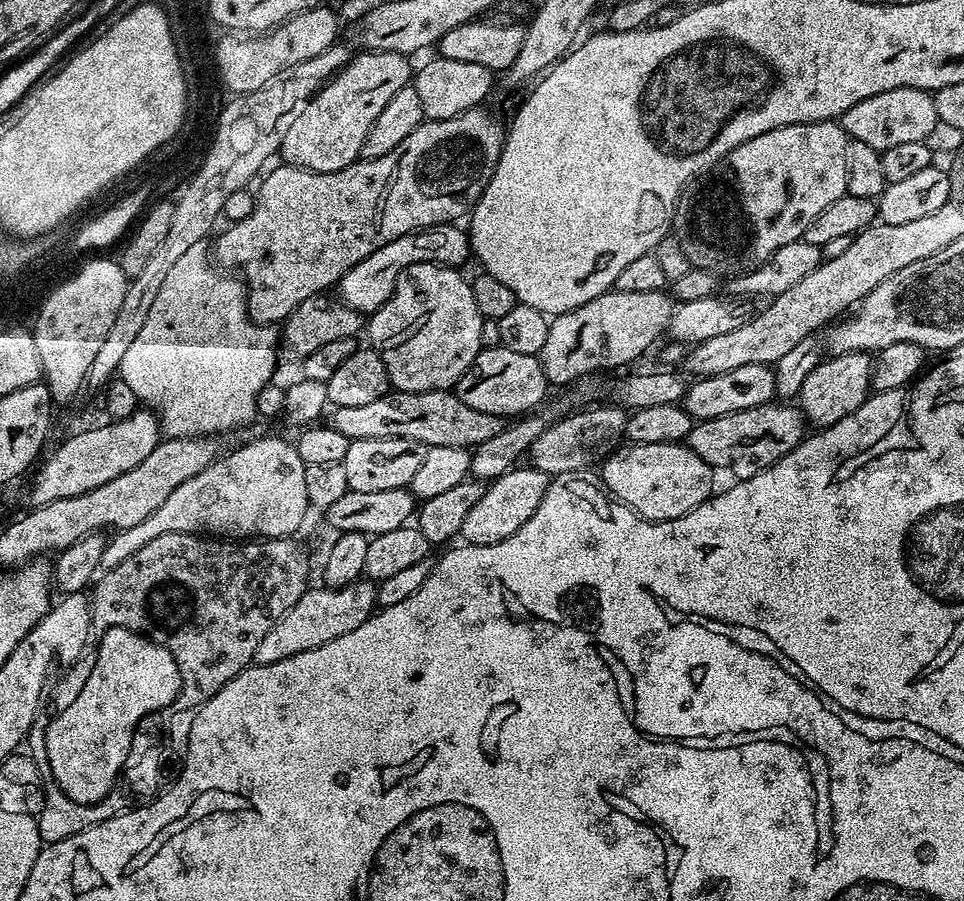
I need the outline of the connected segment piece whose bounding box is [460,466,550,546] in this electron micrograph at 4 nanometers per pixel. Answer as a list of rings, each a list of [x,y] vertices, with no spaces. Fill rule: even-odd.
[[[517,466],[491,481],[482,494],[482,502],[477,502],[470,509],[470,514],[466,514],[466,522],[462,522],[460,536],[463,543],[490,546],[494,542],[510,538],[510,534],[526,526],[534,510],[538,510],[538,502],[542,502],[542,494],[546,494],[549,479],[542,470],[531,466]]]

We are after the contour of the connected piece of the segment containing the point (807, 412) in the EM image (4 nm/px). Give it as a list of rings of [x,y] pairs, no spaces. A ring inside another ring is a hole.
[[[851,352],[841,356],[829,355],[821,359],[814,370],[802,382],[802,390],[798,397],[798,407],[804,414],[804,419],[809,425],[817,429],[829,428],[832,424],[842,422],[858,406],[862,406],[870,395],[872,387],[872,361],[873,357],[866,352]]]

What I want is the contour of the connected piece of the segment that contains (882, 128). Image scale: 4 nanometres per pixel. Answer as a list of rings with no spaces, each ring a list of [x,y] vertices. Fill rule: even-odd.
[[[899,88],[886,90],[886,94],[874,94],[874,98],[858,102],[858,106],[850,106],[838,120],[847,136],[866,142],[866,146],[874,146],[879,153],[890,150],[890,146],[899,146],[901,142],[924,141],[936,122],[936,101],[923,88]]]

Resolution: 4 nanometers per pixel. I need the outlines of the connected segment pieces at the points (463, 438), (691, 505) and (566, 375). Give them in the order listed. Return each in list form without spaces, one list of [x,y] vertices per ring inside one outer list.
[[[447,389],[420,392],[392,390],[367,405],[335,407],[331,412],[333,414],[329,415],[329,425],[344,434],[349,441],[366,438],[408,438],[427,448],[432,446],[475,448],[500,434],[506,425],[505,417],[486,414],[485,411],[466,406],[460,397]]]
[[[687,443],[678,444],[634,444],[617,447],[603,461],[605,489],[621,504],[631,508],[646,520],[673,520],[694,510],[713,495],[712,476],[714,469],[698,454],[694,454]]]
[[[609,290],[574,310],[551,317],[546,342],[538,357],[549,385],[571,386],[578,380],[595,377],[595,372],[608,372],[611,368],[624,368],[634,363],[660,335],[663,337],[667,333],[673,307],[673,297],[667,291],[630,294]]]

